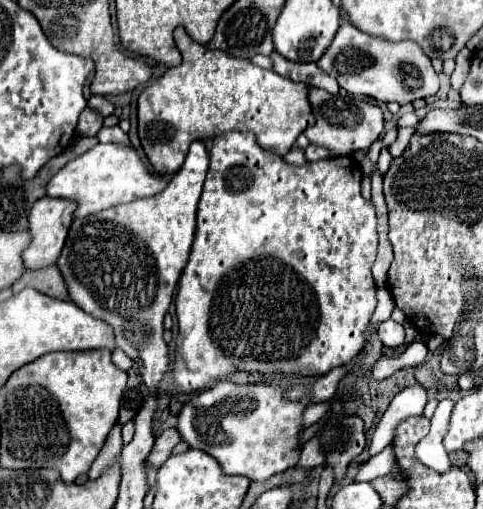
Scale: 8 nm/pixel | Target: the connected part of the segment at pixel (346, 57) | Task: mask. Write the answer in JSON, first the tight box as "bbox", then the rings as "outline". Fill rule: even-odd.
{"bbox":[317,20,439,106],"outline":[[[343,20],[331,46],[317,64],[321,70],[337,78],[339,86],[349,94],[371,96],[379,102],[397,102],[403,106],[417,98],[427,98],[439,90],[439,78],[431,66],[431,60],[413,40],[387,42],[373,38],[347,20]]]}

